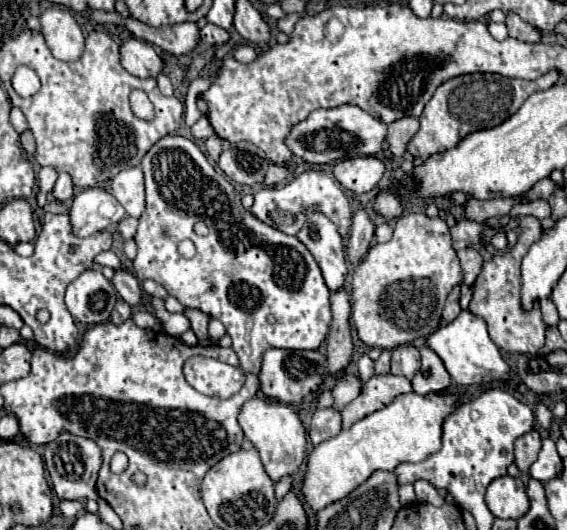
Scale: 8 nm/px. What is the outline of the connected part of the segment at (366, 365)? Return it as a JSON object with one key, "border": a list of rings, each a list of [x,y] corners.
{"border":[[[363,354],[359,358],[357,366],[359,366],[359,378],[361,378],[361,382],[367,382],[374,375],[374,361],[367,354]]]}

